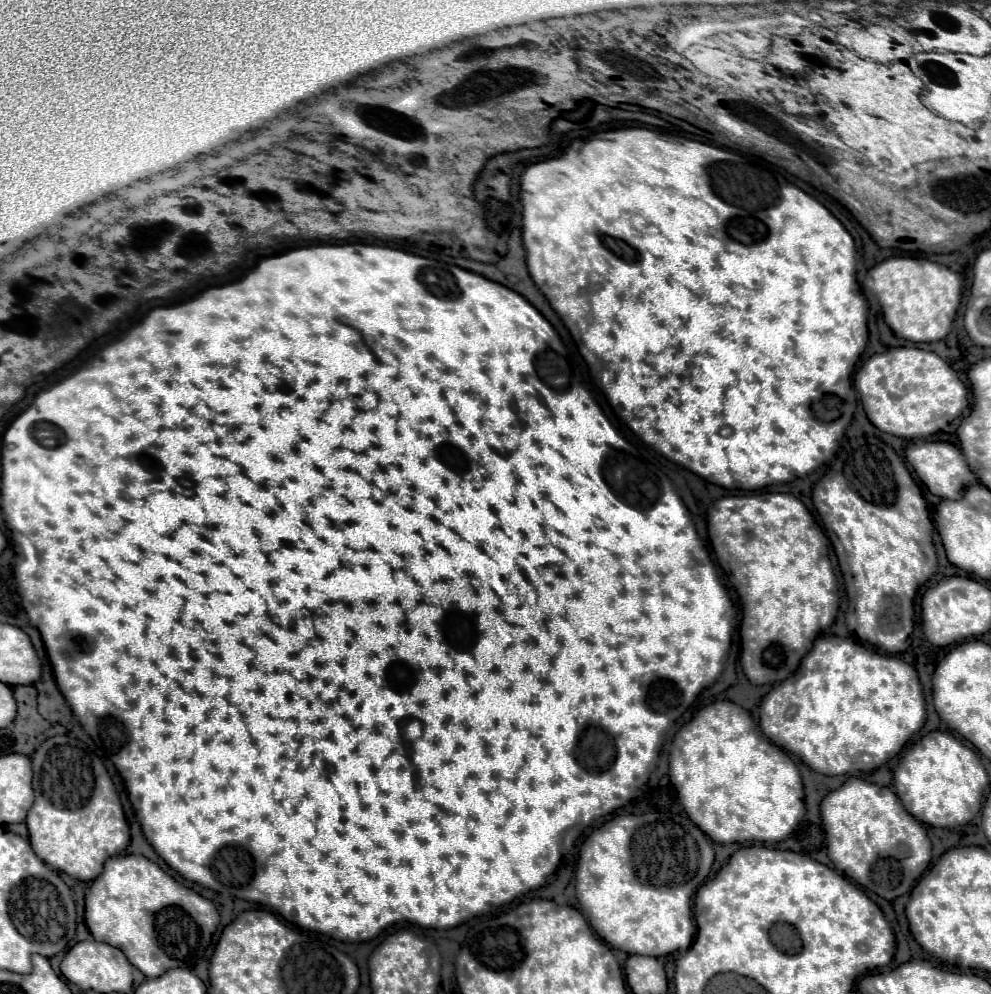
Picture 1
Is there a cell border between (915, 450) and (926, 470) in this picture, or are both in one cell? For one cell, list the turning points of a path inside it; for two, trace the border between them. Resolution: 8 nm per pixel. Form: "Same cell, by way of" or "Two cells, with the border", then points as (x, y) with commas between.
Same cell, by way of (920, 466)

